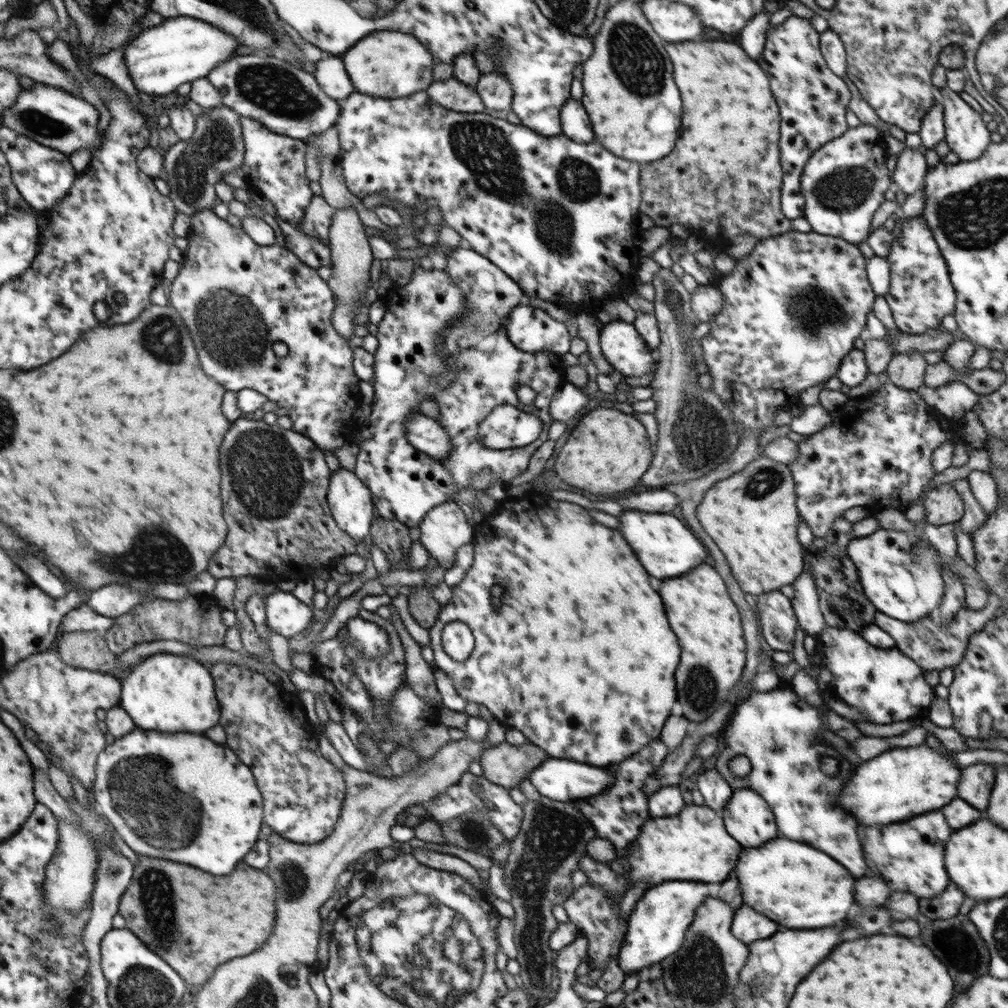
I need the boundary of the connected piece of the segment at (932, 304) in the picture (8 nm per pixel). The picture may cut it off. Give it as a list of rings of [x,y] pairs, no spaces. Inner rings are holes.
[[[896,215],[902,223],[900,234],[894,234],[886,257],[891,271],[888,293],[883,297],[892,310],[896,327],[905,334],[922,335],[941,326],[942,318],[954,314],[956,303],[954,285],[938,244],[922,216],[906,218]]]

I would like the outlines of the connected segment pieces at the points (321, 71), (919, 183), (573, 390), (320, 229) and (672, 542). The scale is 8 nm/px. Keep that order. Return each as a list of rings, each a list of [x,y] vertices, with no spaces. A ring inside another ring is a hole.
[[[334,56],[322,58],[316,64],[316,70],[313,75],[320,88],[330,98],[339,102],[344,98],[348,98],[348,95],[355,91],[354,85],[348,74],[346,74],[344,64],[342,64],[340,58],[334,58]]]
[[[923,145],[918,149],[907,147],[898,157],[893,175],[894,184],[907,197],[924,186],[924,175],[928,170],[925,152],[926,148]]]
[[[564,382],[561,388],[554,393],[550,415],[554,417],[554,421],[566,422],[576,416],[590,402],[590,397],[582,391],[582,388]]]
[[[314,195],[306,207],[302,220],[300,220],[300,229],[318,240],[328,239],[333,218],[334,208],[324,200],[324,197]]]
[[[624,512],[620,516],[622,534],[636,550],[638,560],[654,578],[676,578],[688,570],[706,562],[708,552],[702,542],[672,514],[648,514],[648,512]]]

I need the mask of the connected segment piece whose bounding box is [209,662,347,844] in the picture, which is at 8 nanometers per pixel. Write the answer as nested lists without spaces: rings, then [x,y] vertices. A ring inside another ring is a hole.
[[[218,662],[214,663],[209,671],[214,681],[216,698],[218,698],[218,702],[222,703],[223,718],[220,721],[220,726],[224,728],[226,736],[228,736],[228,744],[226,746],[232,746],[232,750],[236,750],[236,754],[240,754],[240,758],[244,758],[244,762],[248,762],[248,766],[252,766],[252,770],[256,770],[254,774],[256,774],[256,782],[260,784],[260,788],[264,784],[264,788],[268,788],[268,792],[274,792],[274,794],[262,794],[262,798],[264,798],[264,822],[272,828],[274,833],[292,842],[312,844],[329,837],[338,823],[347,787],[345,786],[343,773],[334,764],[328,762],[319,751],[317,735],[310,729],[306,717],[300,711],[296,694],[286,691],[279,684],[268,680],[263,673],[252,670],[252,668],[232,665],[228,662]]]

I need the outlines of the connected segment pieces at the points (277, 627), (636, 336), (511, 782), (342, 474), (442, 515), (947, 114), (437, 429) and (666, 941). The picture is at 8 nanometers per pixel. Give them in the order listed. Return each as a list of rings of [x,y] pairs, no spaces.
[[[278,590],[266,596],[266,623],[278,634],[290,639],[310,627],[314,610],[291,592]]]
[[[610,320],[600,330],[600,348],[617,372],[629,376],[646,376],[656,368],[656,353],[650,350],[632,323]]]
[[[504,742],[484,750],[478,762],[482,765],[483,776],[489,782],[508,790],[519,787],[537,766],[548,759],[544,750],[529,742],[523,746],[512,746]]]
[[[340,466],[331,474],[327,502],[332,516],[354,542],[362,542],[376,517],[372,493],[355,471]]]
[[[456,501],[444,502],[432,507],[419,524],[420,540],[426,552],[430,554],[431,563],[442,568],[452,568],[456,562],[456,552],[461,546],[469,545],[473,541],[474,526],[468,522],[464,511]]]
[[[942,87],[937,94],[944,108],[945,141],[958,154],[961,164],[973,163],[991,143],[986,122],[950,87]]]
[[[408,414],[406,438],[414,448],[437,461],[448,458],[452,452],[452,439],[448,437],[446,429],[425,414]]]
[[[668,881],[644,891],[628,916],[628,931],[618,953],[617,962],[626,976],[644,972],[652,963],[674,957],[684,944],[696,907],[704,904],[708,894],[706,883],[691,881]]]

